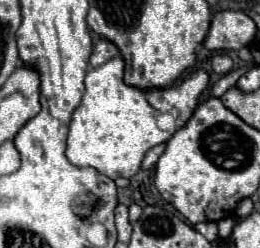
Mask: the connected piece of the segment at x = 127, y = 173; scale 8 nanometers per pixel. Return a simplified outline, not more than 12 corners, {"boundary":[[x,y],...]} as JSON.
{"boundary":[[123,58],[87,72],[69,162],[113,180],[187,124],[209,84],[125,84]]}

